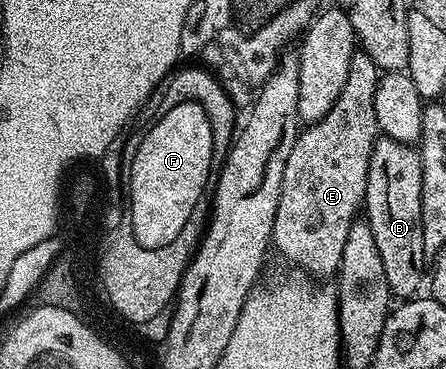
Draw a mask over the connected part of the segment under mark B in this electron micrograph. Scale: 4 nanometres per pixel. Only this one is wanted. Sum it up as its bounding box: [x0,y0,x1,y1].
[363,136,425,300]

